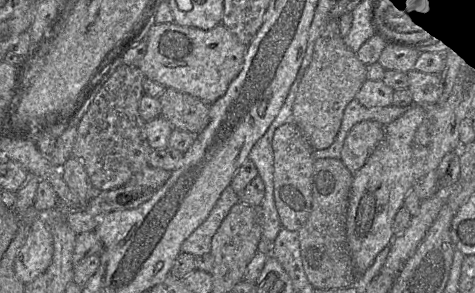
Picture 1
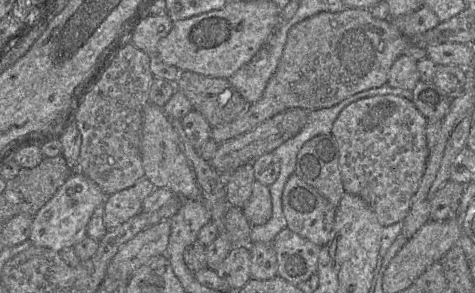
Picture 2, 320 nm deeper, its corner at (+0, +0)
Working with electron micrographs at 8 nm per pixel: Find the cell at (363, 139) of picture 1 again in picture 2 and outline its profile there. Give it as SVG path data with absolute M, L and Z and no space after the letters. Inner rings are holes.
M395 95L360 99L344 108L335 120L331 134L339 151L339 166L344 190L362 198L385 227L403 222L418 191L429 155L426 118L412 101Z

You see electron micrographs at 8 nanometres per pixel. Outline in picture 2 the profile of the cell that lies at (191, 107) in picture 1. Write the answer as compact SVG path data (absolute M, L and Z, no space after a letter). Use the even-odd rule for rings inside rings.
M184 71L176 83L176 90L181 91L191 102L193 110L201 113L212 127L223 126L243 114L251 104L231 85L228 79L206 77L194 72Z

